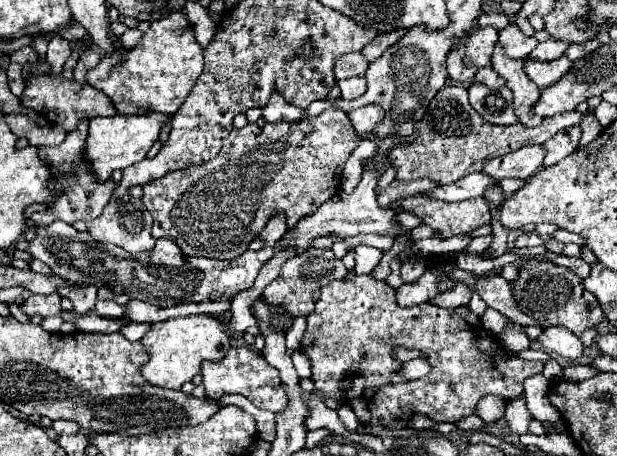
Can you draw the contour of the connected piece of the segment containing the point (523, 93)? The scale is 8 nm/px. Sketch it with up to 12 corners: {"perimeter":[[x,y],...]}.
{"perimeter":[[495,46],[493,68],[513,92],[515,114],[539,126],[533,114],[541,90],[525,74],[523,60]]}

